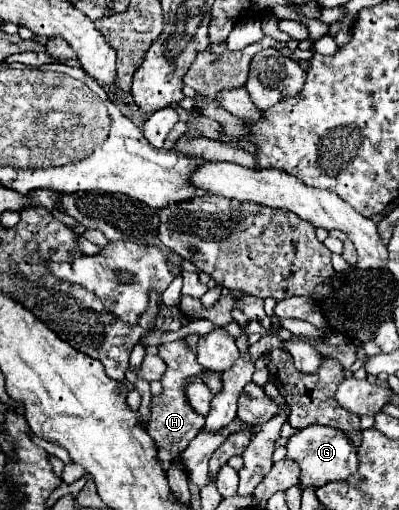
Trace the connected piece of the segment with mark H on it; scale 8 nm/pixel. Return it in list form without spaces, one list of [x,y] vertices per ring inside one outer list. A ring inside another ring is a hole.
[[[176,340],[176,342],[170,342],[170,344],[160,344],[158,356],[166,362],[166,372],[164,372],[164,378],[160,380],[162,386],[164,386],[164,392],[158,394],[158,396],[152,396],[152,404],[150,404],[152,412],[150,412],[150,422],[148,422],[146,430],[152,436],[152,440],[156,442],[158,460],[162,464],[170,464],[180,456],[180,452],[186,450],[188,442],[204,428],[204,416],[196,414],[188,406],[186,396],[184,396],[186,378],[202,372],[204,368],[196,362],[196,354],[182,340]]]

